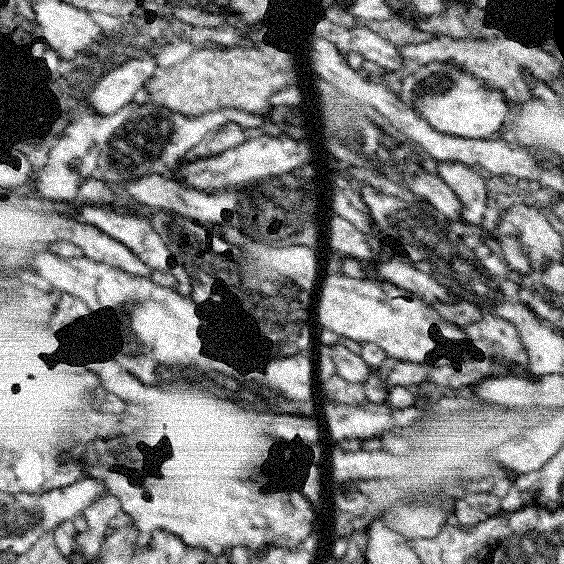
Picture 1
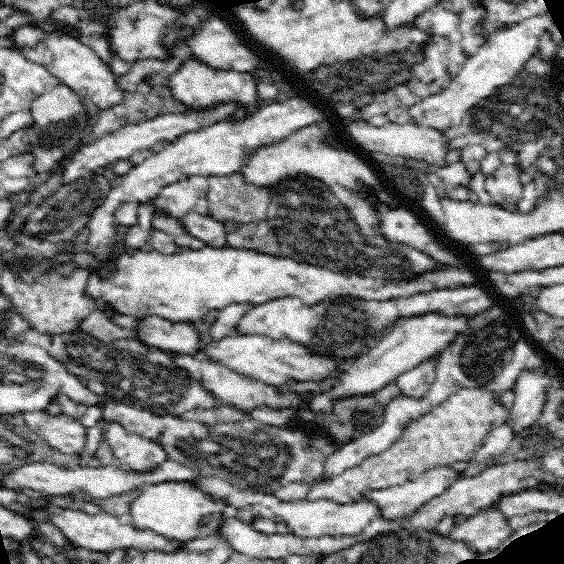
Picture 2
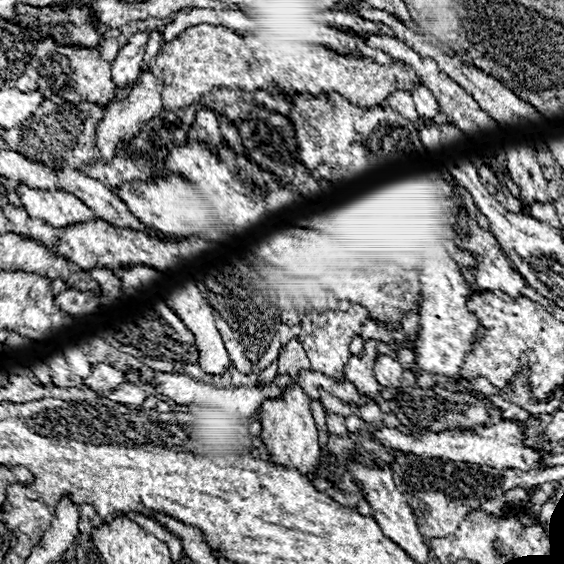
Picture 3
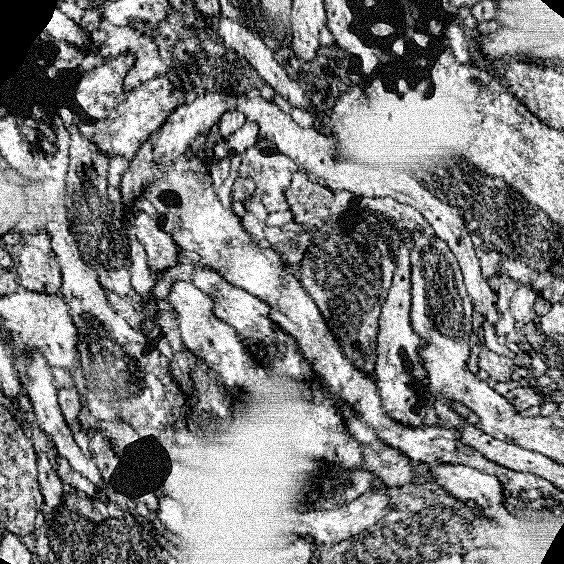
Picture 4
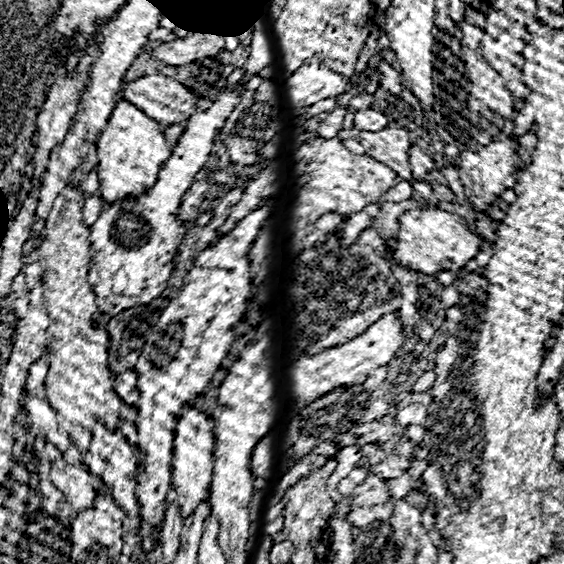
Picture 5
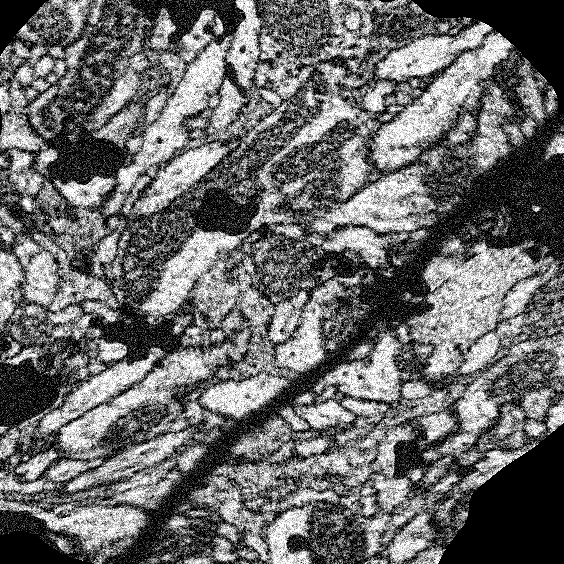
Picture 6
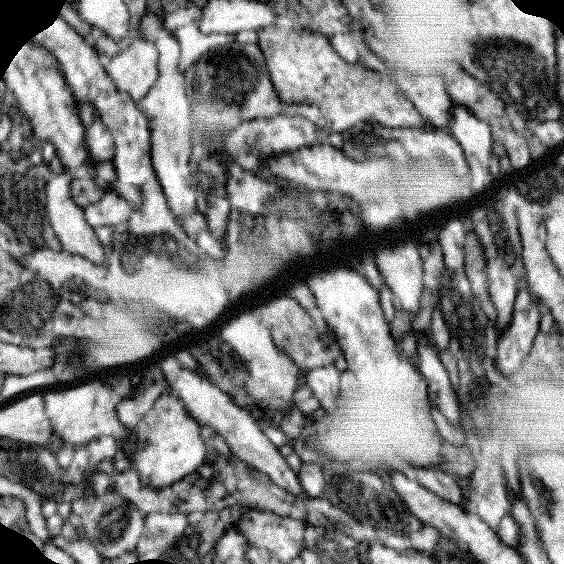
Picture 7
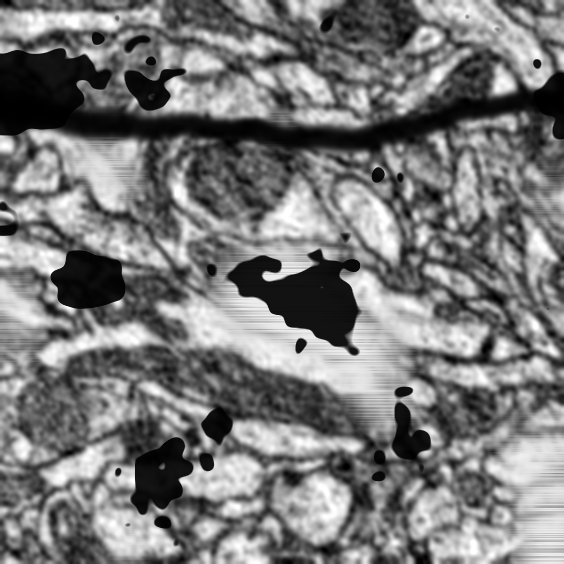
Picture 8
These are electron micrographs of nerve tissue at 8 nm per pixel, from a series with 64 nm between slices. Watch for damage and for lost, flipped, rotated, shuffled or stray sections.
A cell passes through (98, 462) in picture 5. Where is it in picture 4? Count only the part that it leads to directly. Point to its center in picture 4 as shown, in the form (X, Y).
(339, 523)

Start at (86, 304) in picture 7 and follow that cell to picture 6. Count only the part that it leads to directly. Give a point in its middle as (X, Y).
(289, 87)

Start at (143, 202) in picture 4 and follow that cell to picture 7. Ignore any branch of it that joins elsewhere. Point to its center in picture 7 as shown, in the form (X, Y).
(449, 434)

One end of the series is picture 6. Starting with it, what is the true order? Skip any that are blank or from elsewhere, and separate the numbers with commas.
6, 8, 7, 1, 2, 4, 3, 5

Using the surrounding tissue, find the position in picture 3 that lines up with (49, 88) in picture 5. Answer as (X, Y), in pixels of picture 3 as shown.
(506, 94)

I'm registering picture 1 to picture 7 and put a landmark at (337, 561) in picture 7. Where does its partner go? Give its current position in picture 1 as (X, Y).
(467, 490)

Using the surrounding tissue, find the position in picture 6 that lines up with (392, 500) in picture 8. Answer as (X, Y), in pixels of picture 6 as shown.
(58, 243)

